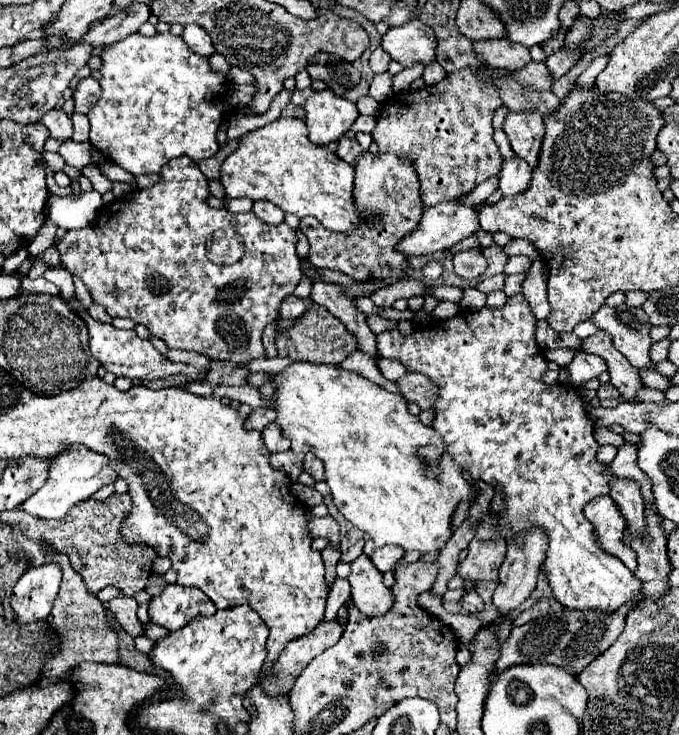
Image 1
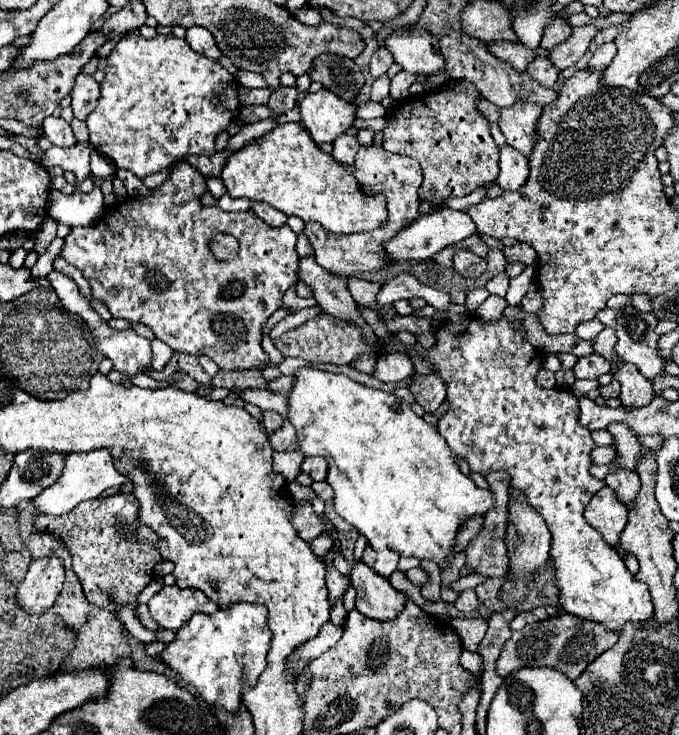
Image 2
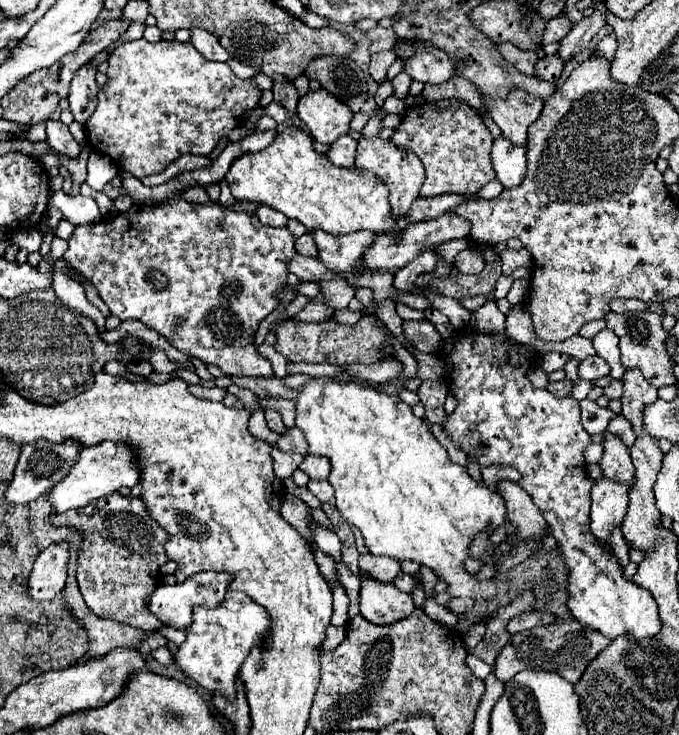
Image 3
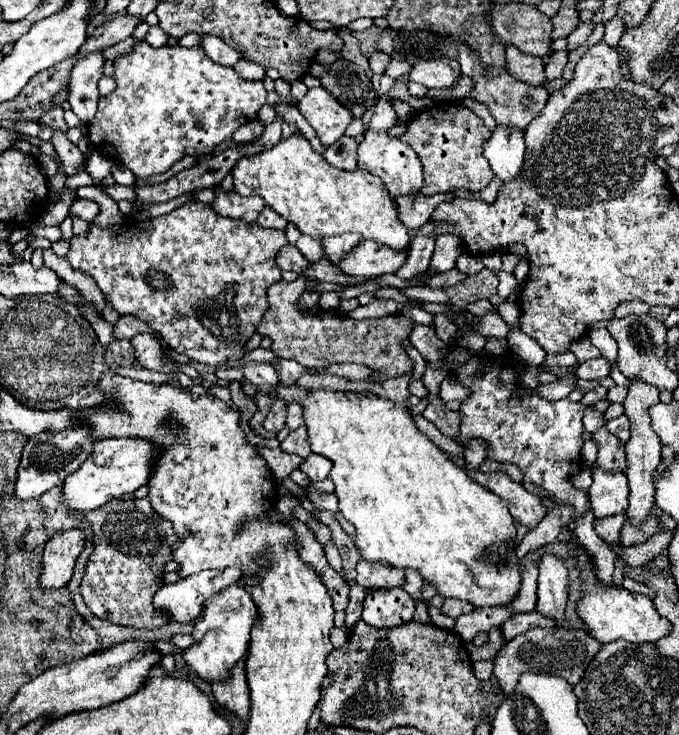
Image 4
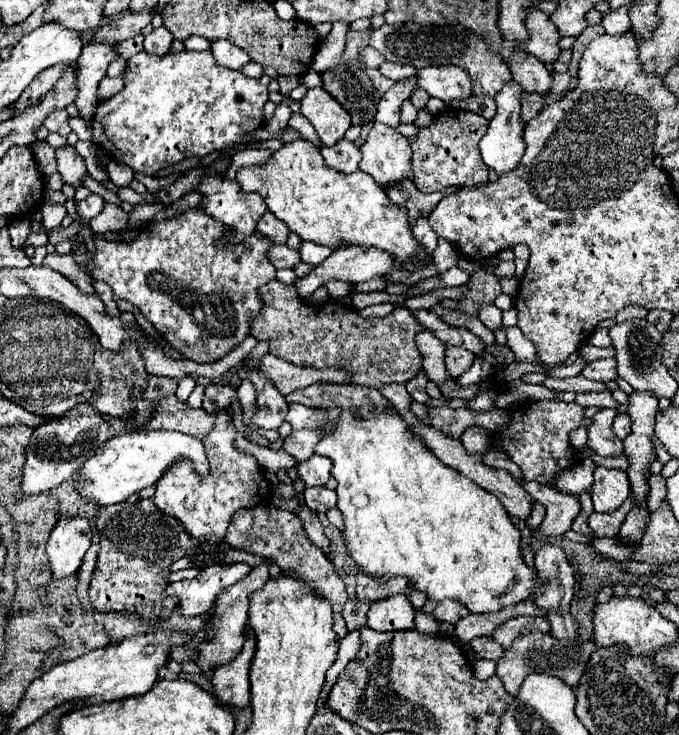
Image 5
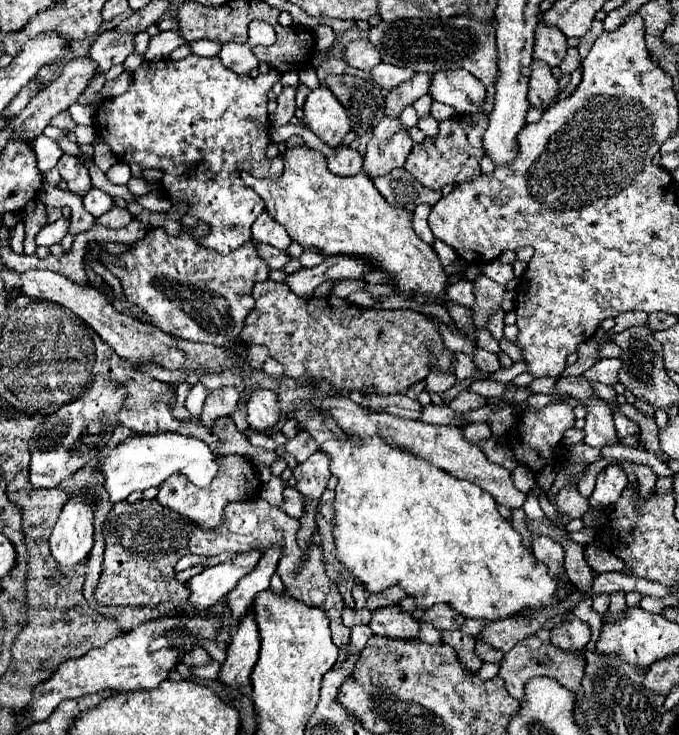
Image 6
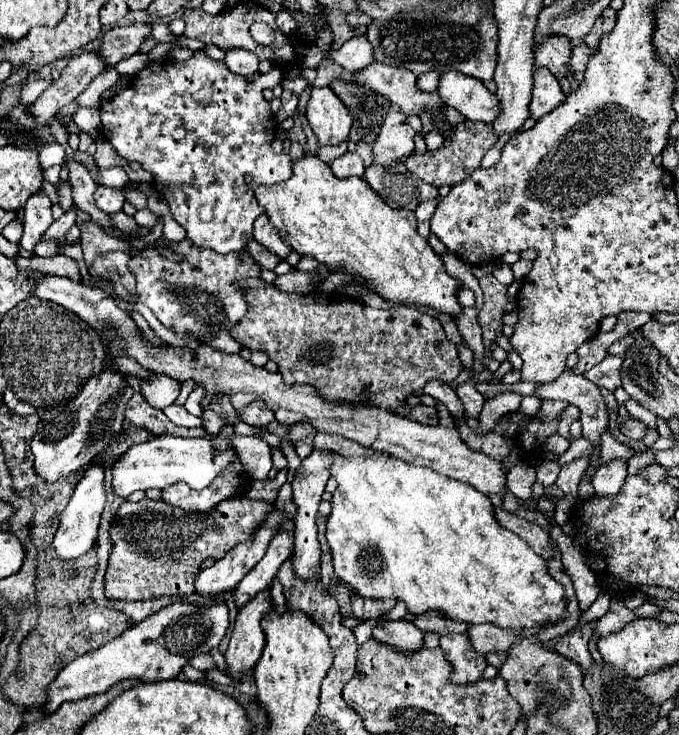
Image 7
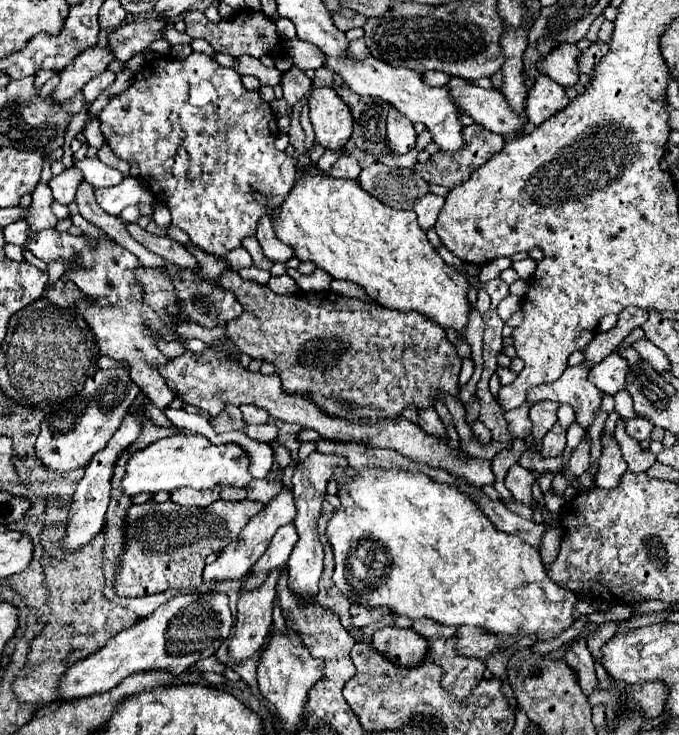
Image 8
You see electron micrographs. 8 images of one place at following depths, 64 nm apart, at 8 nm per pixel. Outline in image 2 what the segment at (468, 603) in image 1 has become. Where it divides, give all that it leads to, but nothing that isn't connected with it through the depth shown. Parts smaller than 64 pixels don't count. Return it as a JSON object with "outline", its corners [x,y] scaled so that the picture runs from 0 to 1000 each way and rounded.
{"outline":[[[683,803],[683,805],[672,814],[669,824],[672,824],[672,830],[675,830],[675,833],[683,833],[683,835],[686,835],[686,833],[701,830],[701,827],[704,827],[701,805],[698,805],[698,803]]]}

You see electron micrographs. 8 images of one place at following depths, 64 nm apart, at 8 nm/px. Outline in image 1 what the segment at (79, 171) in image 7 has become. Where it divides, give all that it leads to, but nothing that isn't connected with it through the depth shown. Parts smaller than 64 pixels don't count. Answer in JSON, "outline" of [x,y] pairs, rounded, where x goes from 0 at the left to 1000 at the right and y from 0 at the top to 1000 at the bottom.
{"outline":[[[74,150],[65,161],[62,161],[62,169],[71,174],[74,180],[74,188],[82,188],[88,193],[97,193],[106,188],[106,166],[103,161],[91,152],[91,150]]]}

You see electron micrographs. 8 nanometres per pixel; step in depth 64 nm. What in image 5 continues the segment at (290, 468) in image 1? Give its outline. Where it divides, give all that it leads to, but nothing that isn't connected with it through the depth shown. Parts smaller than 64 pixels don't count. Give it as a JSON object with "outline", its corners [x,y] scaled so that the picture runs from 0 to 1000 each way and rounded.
{"outline":[[[348,585],[348,610],[353,615],[362,615],[362,618],[377,620],[380,629],[383,629],[383,634],[389,639],[395,639],[395,642],[406,642],[409,637],[424,639],[424,637],[433,637],[436,634],[436,626],[424,615],[418,615],[418,612],[401,612],[401,610],[386,610],[380,604],[371,604],[371,601],[365,601],[356,593],[353,585]]]}

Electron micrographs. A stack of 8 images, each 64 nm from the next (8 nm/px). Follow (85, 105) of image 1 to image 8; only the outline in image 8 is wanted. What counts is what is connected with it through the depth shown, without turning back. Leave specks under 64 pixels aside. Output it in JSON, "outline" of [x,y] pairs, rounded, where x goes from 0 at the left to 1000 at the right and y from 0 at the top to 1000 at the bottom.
{"outline":[[[212,24],[212,27],[189,30],[177,38],[171,38],[159,49],[162,68],[171,73],[171,82],[189,84],[197,73],[206,73],[227,54],[233,54],[239,49],[242,38],[244,38],[244,24],[236,24],[236,27]]]}

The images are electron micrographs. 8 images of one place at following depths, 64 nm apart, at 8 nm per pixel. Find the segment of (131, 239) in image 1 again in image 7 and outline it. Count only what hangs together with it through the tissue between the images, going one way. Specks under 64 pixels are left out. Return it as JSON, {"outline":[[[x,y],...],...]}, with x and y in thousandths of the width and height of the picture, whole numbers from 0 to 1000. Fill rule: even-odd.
{"outline":[[[236,324],[236,332],[250,335],[256,343],[268,346],[271,354],[244,354],[224,337],[212,337],[206,348],[197,348],[189,365],[203,384],[203,411],[218,416],[244,446],[289,463],[297,457],[318,457],[324,446],[345,446],[365,422],[359,397],[345,392],[345,384],[353,378],[383,376],[383,362],[371,354],[371,348],[362,340],[327,348],[321,343],[292,337],[289,332],[277,329],[277,324],[268,329],[247,329],[244,324]],[[371,547],[365,555],[356,558],[356,571],[368,580],[386,582],[386,580],[395,580],[404,571],[404,563],[401,563],[401,558],[395,558],[389,552],[389,547]]]}

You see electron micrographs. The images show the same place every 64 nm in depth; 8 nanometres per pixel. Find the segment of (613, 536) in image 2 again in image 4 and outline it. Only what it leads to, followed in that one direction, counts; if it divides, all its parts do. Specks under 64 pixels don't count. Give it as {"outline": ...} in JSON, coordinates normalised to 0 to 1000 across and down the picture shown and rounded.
{"outline":[[[875,637],[875,656],[869,661],[869,686],[878,705],[892,705],[925,691],[925,653],[919,642],[895,645],[892,639]]]}

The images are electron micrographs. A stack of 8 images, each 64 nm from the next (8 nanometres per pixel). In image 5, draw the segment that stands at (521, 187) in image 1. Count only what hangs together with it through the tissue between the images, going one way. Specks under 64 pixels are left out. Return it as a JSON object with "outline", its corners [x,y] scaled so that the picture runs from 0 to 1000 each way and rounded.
{"outline":[[[748,112],[730,131],[730,158],[725,161],[716,182],[707,190],[707,207],[710,215],[716,220],[716,226],[728,229],[733,237],[745,237],[751,231],[757,231],[772,210],[772,193],[769,193],[769,177],[772,177],[772,166],[766,166],[766,155],[769,155],[769,144],[766,144],[766,131],[769,131],[769,117],[763,112]]]}

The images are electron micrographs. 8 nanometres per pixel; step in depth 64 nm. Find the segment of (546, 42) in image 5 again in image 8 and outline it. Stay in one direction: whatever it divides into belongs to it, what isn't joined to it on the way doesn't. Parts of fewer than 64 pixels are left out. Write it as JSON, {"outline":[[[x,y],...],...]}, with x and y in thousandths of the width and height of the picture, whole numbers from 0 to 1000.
{"outline":[[[828,60],[825,65],[813,68],[795,87],[795,95],[807,101],[825,117],[842,120],[851,112],[854,95],[848,90],[848,79],[854,79],[854,68],[842,60]]]}

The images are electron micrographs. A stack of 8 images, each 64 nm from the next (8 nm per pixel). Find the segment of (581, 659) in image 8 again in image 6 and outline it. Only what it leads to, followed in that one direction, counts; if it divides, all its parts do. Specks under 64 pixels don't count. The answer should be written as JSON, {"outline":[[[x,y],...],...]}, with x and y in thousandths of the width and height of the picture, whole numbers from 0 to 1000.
{"outline":[[[828,846],[825,852],[813,854],[810,873],[819,882],[834,887],[848,887],[860,893],[860,879],[869,871],[869,849],[860,846]]]}

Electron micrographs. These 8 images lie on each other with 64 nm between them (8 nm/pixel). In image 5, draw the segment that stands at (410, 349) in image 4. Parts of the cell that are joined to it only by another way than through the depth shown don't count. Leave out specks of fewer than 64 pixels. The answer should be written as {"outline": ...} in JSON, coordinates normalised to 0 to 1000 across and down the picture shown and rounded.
{"outline":[[[620,501],[616,509],[613,509],[613,512],[602,517],[596,524],[599,532],[605,537],[613,529],[626,529],[629,520],[630,514],[627,507],[624,506],[624,502]]]}

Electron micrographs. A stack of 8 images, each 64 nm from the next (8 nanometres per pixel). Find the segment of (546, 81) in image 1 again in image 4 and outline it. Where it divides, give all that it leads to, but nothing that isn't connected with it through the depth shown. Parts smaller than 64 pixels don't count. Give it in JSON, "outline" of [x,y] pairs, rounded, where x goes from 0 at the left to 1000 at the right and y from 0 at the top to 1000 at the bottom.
{"outline":[[[837,68],[816,71],[816,73],[807,79],[807,84],[804,84],[804,106],[807,106],[807,109],[825,106],[834,84],[837,84]]]}

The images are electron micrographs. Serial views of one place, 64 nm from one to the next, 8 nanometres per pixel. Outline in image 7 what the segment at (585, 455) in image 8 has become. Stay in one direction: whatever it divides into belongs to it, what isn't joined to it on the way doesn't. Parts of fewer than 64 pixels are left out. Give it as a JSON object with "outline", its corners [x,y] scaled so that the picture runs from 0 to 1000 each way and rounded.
{"outline":[[[854,620],[848,626],[842,626],[839,631],[828,634],[825,645],[822,645],[822,664],[831,669],[831,672],[845,672],[851,669],[851,656],[857,650],[857,645],[863,642],[866,637],[866,620]]]}

